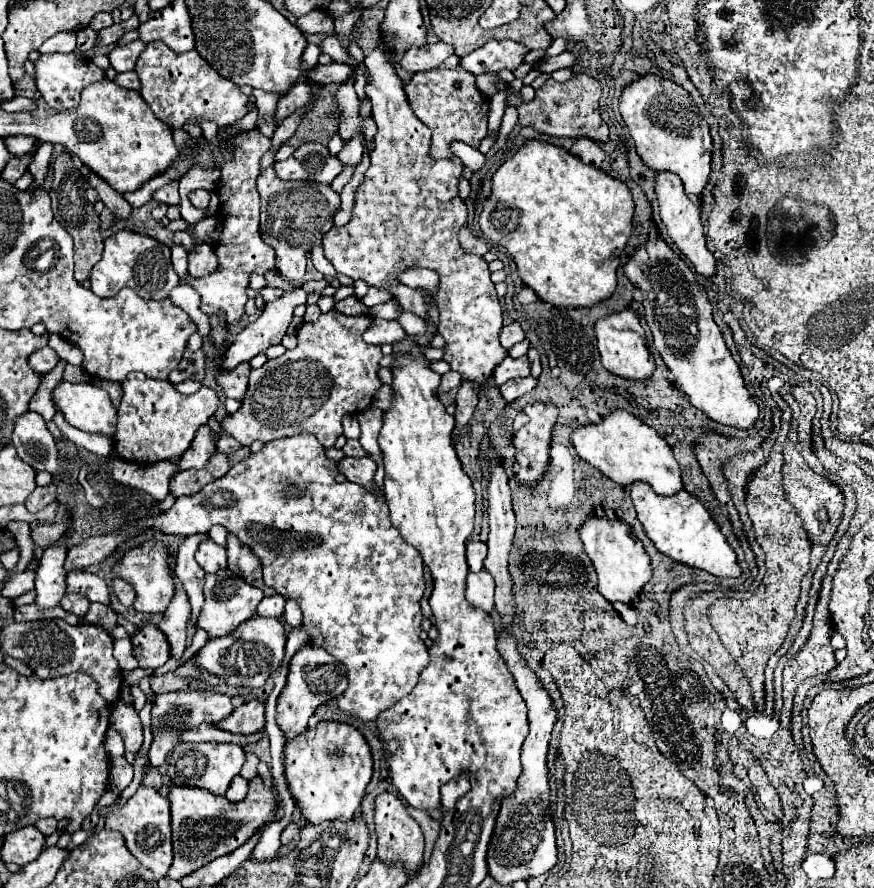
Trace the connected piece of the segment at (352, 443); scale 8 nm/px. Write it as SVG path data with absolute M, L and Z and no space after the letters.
M347 440L347 444L343 446L343 452L345 452L345 456L351 456L351 458L363 458L363 456L367 456L367 452L361 448L359 440Z

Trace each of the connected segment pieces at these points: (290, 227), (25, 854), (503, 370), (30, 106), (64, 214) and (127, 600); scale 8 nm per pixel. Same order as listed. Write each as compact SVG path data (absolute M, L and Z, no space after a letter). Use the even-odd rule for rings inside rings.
M273 166L259 174L257 190L261 194L261 236L277 252L277 270L289 282L303 282L307 254L333 228L333 216L341 198L329 184L283 182L277 178Z
M25 826L5 836L1 856L3 862L15 862L19 866L25 866L37 860L43 850L45 850L45 836L35 826Z
M507 356L497 368L495 368L495 372L493 372L493 380L495 380L495 384L497 386L501 386L501 384L505 384L507 380L511 380L511 378L517 378L517 376L529 376L531 374L531 366L529 366L529 360L527 360L527 356L523 356L523 358L511 358L511 356Z
M13 98L11 102L1 104L1 108L5 112L33 112L37 108L37 104L33 100L27 100L27 98Z
M61 152L53 162L53 184L49 188L51 206L55 218L63 224L63 228L71 234L75 242L75 278L77 282L85 282L91 274L91 268L101 260L103 240L99 230L99 214L95 212L93 204L89 204L85 190L89 188L89 168L73 154Z
M115 578L113 580L113 592L117 594L117 598L119 598L119 602L123 606L133 606L133 602L135 602L135 590L133 590L133 586L127 580Z

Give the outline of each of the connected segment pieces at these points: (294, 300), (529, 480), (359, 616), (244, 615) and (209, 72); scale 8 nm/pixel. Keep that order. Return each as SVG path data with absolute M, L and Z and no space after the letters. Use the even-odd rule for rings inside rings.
M297 286L293 292L285 292L283 298L265 304L261 316L259 316L255 322L251 322L245 330L241 330L241 332L237 334L235 342L227 348L225 360L221 362L221 372L231 372L231 370L237 368L237 364L249 362L249 360L255 358L257 354L265 352L269 346L281 344L281 338L285 336L287 326L289 326L289 322L291 322L291 318L293 318L293 308L299 306L299 304L305 304L305 302L307 302L307 292L305 292L301 286Z
M533 402L529 422L513 432L515 462L521 466L515 474L515 480L523 486L535 488L541 482L545 468L549 464L549 446L551 446L551 428L557 420L557 406Z
M309 432L265 444L247 460L233 464L223 478L207 484L197 496L177 498L177 502L159 516L135 520L125 524L119 532L83 540L67 552L65 570L83 570L91 564L103 562L119 544L135 538L147 528L161 530L163 534L189 536L209 532L213 524L225 526L227 532L235 534L253 550L261 560L265 586L273 588L285 600L295 600L303 610L303 628L311 634L311 642L325 648L347 666L349 688L337 698L341 710L361 720L375 720L381 712L413 690L421 668L429 662L427 646L419 640L419 624L423 620L419 602L425 592L421 556L401 538L399 530L393 528L387 504L371 492L365 492L365 488L349 482ZM397 564L401 574L395 570Z
M225 570L217 574L205 574L205 602L201 608L201 614L197 618L197 628L205 630L209 638L219 638L231 634L241 622L255 616L255 608L263 598L263 592L259 588L253 588L245 584L237 574Z
M151 42L139 56L135 72L141 80L141 96L153 114L171 128L183 128L189 120L199 124L203 118L209 118L219 126L231 126L249 112L249 96L245 96L231 80L217 74L197 50L177 54L161 42Z

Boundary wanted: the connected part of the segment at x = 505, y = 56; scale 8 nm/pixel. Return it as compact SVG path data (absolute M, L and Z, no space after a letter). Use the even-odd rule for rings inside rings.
M491 40L485 46L477 48L475 52L461 58L461 66L471 74L479 76L483 72L499 74L501 68L515 70L523 64L525 54L529 48L513 42L513 40Z

